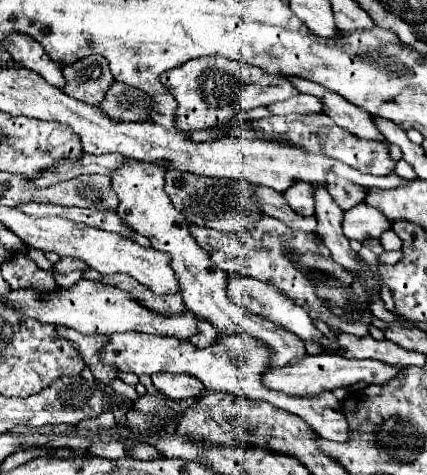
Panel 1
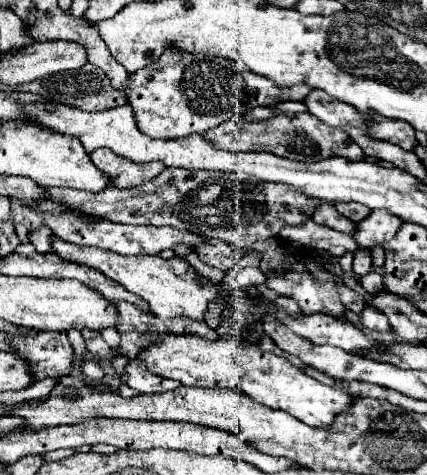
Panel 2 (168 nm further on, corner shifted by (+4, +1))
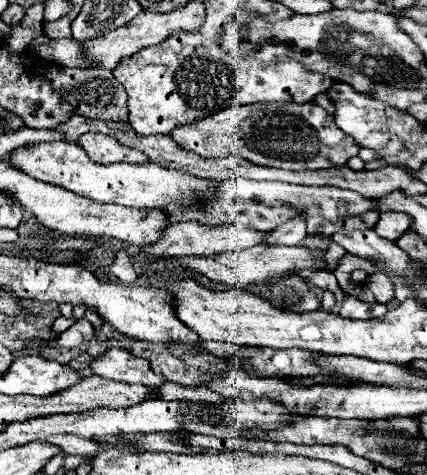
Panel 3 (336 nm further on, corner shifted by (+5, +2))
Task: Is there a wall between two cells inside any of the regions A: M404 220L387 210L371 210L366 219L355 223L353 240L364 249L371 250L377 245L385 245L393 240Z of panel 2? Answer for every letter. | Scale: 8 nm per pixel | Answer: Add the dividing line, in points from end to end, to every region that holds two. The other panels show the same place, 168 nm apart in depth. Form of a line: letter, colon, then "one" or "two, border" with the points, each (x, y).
A: one

